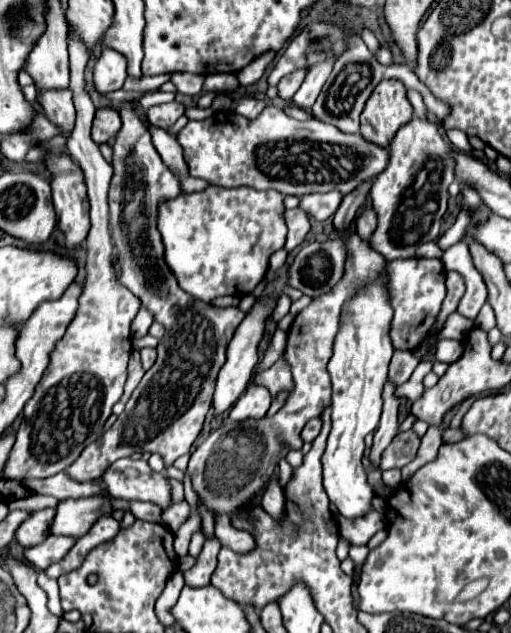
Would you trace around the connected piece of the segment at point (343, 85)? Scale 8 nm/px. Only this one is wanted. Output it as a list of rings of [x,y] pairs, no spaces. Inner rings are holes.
[[[354,39],[354,41],[350,43],[348,51],[336,59],[334,69],[332,69],[326,85],[322,87],[322,93],[318,95],[318,99],[316,99],[314,107],[312,107],[312,115],[314,115],[316,119],[320,119],[320,121],[326,121],[326,123],[338,127],[342,133],[360,133],[360,113],[362,113],[368,97],[372,95],[374,87],[376,87],[380,81],[384,81],[384,79],[402,79],[408,89],[418,89],[418,91],[420,91],[420,95],[424,97],[426,107],[428,107],[430,111],[434,111],[440,119],[446,119],[446,117],[450,115],[452,107],[450,107],[446,101],[438,99],[438,97],[418,79],[418,75],[416,75],[410,67],[406,67],[406,65],[380,65],[380,63],[374,59],[374,55],[368,51],[368,47],[366,47],[362,41],[358,41],[358,39]]]

